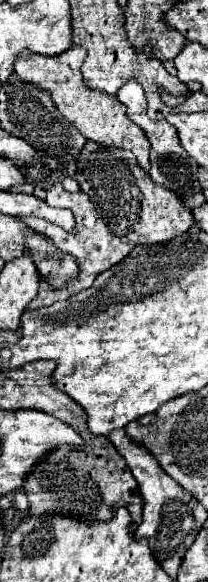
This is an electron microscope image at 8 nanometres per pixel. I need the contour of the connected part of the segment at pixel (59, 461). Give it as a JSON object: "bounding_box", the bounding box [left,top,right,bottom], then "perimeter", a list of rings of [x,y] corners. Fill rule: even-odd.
{"bounding_box":[23,432,143,526],"perimeter":[[[81,432],[81,436],[85,440],[85,448],[59,448],[29,474],[27,484],[23,486],[23,492],[31,502],[29,514],[37,516],[41,512],[59,512],[89,518],[89,522],[93,522],[107,520],[115,508],[125,506],[137,526],[141,522],[143,498],[127,462],[107,436],[95,436],[91,432]]]}

